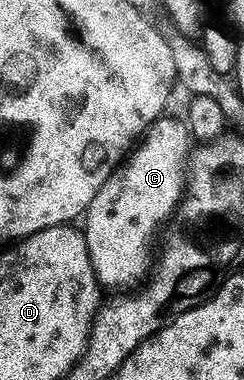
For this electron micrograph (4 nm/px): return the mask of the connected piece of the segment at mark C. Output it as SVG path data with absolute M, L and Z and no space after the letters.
M169 117L158 118L145 131L139 145L124 159L120 169L106 180L103 188L99 188L95 200L91 200L89 209L83 215L83 223L85 222L83 233L93 271L98 283L102 287L110 286L113 292L125 292L136 287L150 273L151 259L155 254L153 237L156 236L157 229L159 229L159 234L162 227L172 219L177 209L177 203L183 197L187 163L191 153L189 127L180 117Z

